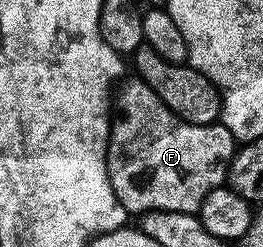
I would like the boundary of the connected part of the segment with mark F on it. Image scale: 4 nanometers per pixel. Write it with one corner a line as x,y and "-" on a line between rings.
138,77
131,78
125,78
119,84
121,87
116,95
116,108
114,105
110,111
108,176
116,194
116,202
122,204
128,213
177,211
196,215
206,193
225,186
228,167
238,150
238,141
232,136
230,129
224,127
223,122
194,125
182,121
174,112
166,109
166,105
162,105
158,93
154,93
150,85
146,85

